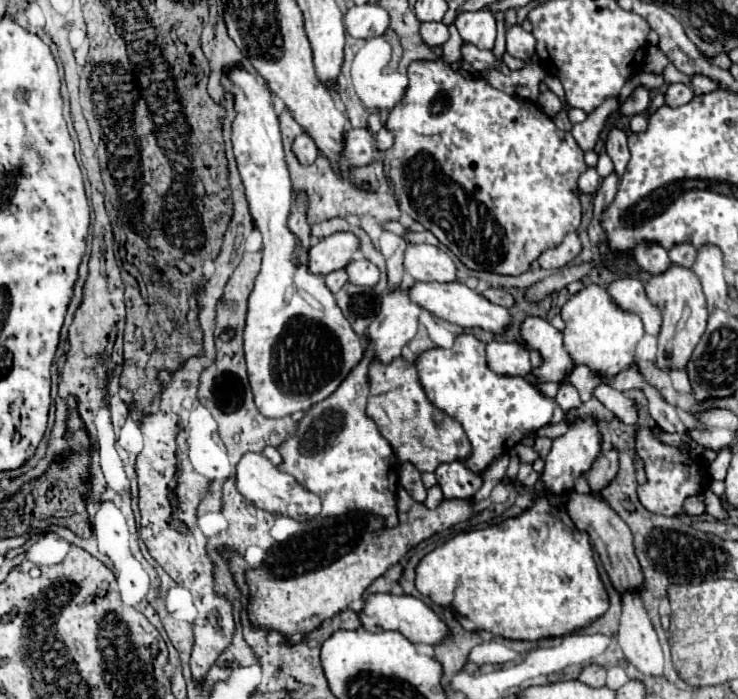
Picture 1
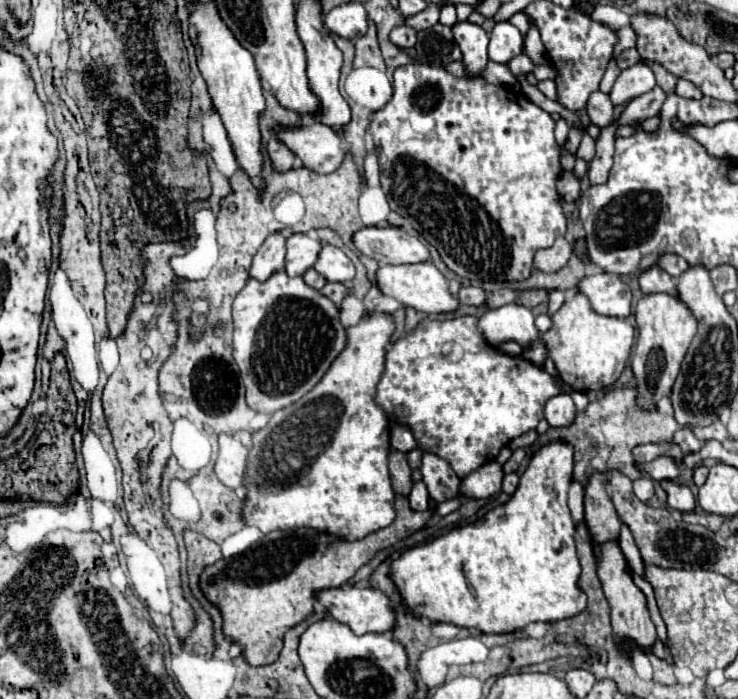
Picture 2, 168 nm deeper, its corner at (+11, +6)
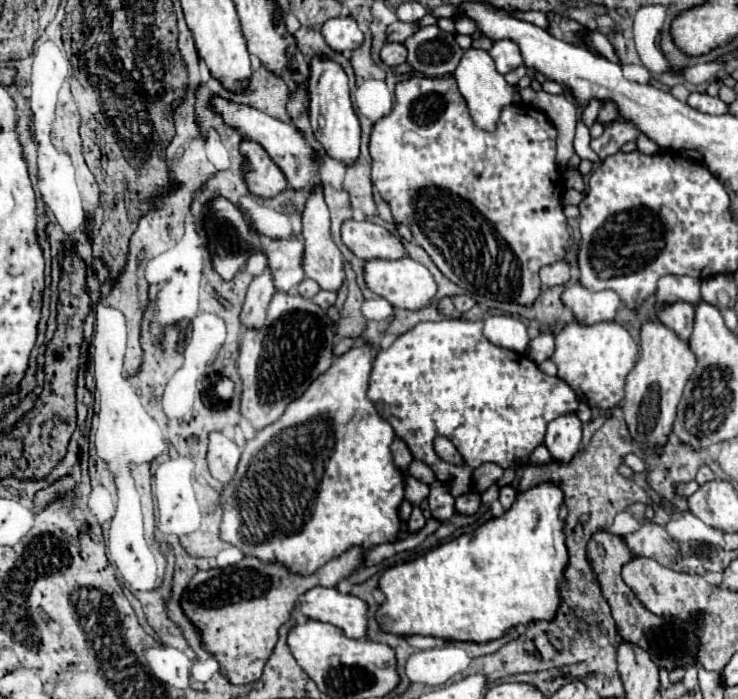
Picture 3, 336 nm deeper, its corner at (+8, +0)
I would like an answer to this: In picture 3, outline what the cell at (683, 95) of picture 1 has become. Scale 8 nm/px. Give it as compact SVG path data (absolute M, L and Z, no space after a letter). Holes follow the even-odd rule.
M617 119L609 125L605 125L605 131L601 137L591 141L591 149L599 155L599 159L603 161L609 155L615 155L625 143L637 139L641 135L641 131L637 129L637 125L633 125L627 119Z

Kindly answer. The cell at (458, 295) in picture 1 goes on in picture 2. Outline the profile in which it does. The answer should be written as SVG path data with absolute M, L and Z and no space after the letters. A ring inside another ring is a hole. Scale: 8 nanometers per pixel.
M404 263L404 265L380 265L376 271L376 285L384 295L394 297L404 307L414 307L424 313L444 313L454 311L460 303L448 293L448 283L444 275L430 263Z

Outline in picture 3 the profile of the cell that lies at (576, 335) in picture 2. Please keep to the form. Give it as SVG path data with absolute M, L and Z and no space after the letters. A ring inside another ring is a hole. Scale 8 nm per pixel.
M573 319L559 331L551 361L559 369L557 377L571 385L579 401L587 403L589 407L611 409L623 401L625 377L637 361L637 351L639 349L631 339L629 331L617 325L615 321L583 325L577 319Z

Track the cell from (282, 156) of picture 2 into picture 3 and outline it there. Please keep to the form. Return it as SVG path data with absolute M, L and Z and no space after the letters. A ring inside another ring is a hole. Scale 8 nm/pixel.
M243 141L243 155L247 157L247 187L259 197L275 197L287 187L283 171L271 161L267 151L255 141Z

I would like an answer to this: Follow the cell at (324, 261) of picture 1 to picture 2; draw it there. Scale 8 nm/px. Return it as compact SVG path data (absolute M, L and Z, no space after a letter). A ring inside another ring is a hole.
M294 233L292 237L288 237L284 271L290 277L304 275L304 271L308 271L316 263L320 247L322 247L322 243L318 239L312 239L306 233Z

